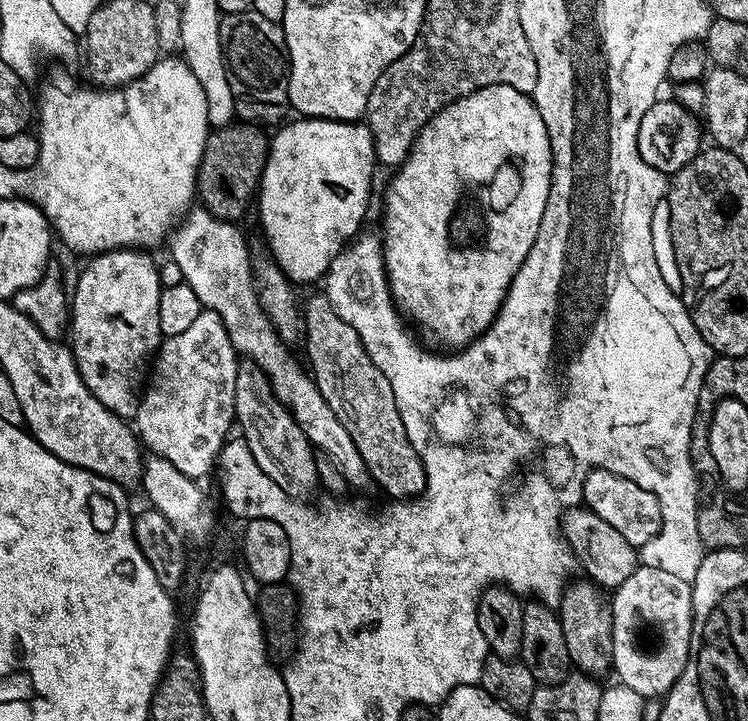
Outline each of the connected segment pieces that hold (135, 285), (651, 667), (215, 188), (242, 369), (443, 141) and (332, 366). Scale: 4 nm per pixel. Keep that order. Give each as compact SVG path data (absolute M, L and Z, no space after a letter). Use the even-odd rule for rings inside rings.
M119 248L91 257L88 264L79 269L76 287L70 296L70 347L76 360L82 382L102 404L121 420L131 421L138 414L140 397L146 387L150 361L155 357L161 343L159 328L159 296L161 284L157 261L152 261L147 251L135 248Z
M637 566L634 574L611 593L610 603L614 630L612 631L612 667L619 683L630 686L639 696L663 698L678 682L690 654L692 637L692 585L687 580L666 574L666 570Z
M233 122L209 135L196 176L197 195L201 205L217 219L240 221L251 198L253 201L268 161L270 136L264 132L263 127L252 122Z
M241 361L237 365L235 380L235 414L236 424L241 428L241 437L250 446L255 464L279 489L281 489L292 500L308 500L315 490L319 489L319 478L315 466L315 451L302 433L297 420L293 418L292 412L277 398L273 392L272 383L269 378L252 361Z
M495 84L495 85L494 85L494 86L486 86L486 87L485 87L485 88L480 88L480 89L478 89L478 90L477 90L477 92L471 92L471 93L470 93L470 94L466 94L466 95L465 95L465 96L463 96L463 97L462 97L462 98L458 98L458 99L457 99L457 100L455 100L455 102L453 102L453 104L447 104L447 106L445 106L445 108L443 108L443 110L441 110L441 111L440 111L440 112L439 112L439 113L438 113L438 115L437 115L437 116L436 116L436 117L435 117L435 118L433 118L433 120L429 120L429 122L428 122L428 125L426 125L426 127L424 127L424 128L421 128L421 129L420 129L420 131L419 131L419 132L417 132L417 134L416 134L416 139L415 139L415 140L413 140L413 142L412 142L412 149L410 149L410 150L409 150L409 152L408 152L408 156L407 156L407 157L406 157L406 159L404 159L404 163L403 163L403 164L401 164L401 165L400 165L400 167L399 167L399 168L397 168L397 169L395 169L395 172L394 172L394 175L393 175L393 176L396 176L396 177L394 177L394 178L393 178L393 180L392 180L392 181L390 181L390 182L389 182L389 184L388 184L388 189L386 189L386 190L385 190L385 192L384 192L384 232L383 232L383 231L382 231L382 243L383 243L383 245L384 245L384 271L385 271L385 273L386 273L386 275L387 275L387 277L388 277L388 289L389 289L389 290L391 290L391 292L392 292L392 300L393 300L393 302L395 302L395 303L396 303L396 307L397 307L397 308L399 308L399 310L400 310L400 315L401 315L401 316L403 316L403 317L405 317L405 318L407 318L407 319L408 319L408 320L409 320L409 321L411 321L411 323L412 323L412 320L413 320L413 322L414 322L414 323L416 323L416 324L417 324L417 326L418 326L418 327L420 327L420 328L421 328L421 330L422 330L422 331L424 331L424 332L425 332L425 334L426 334L426 335L428 335L428 336L429 336L429 338L430 338L430 339L432 339L432 340L433 340L433 342L434 342L434 343L436 343L436 344L445 344L445 346L446 346L446 347L448 347L448 348L445 348L445 349L448 349L448 350L459 350L459 349L461 349L461 348L466 348L466 347L468 347L468 345L469 345L469 344L471 344L471 343L472 343L472 341L473 341L473 340L476 340L476 339L477 339L477 338L479 338L479 337L480 337L480 336L481 336L481 335L482 335L482 333L483 333L483 332L484 332L484 331L485 331L485 330L487 330L487 329L488 329L488 327L489 327L489 326L490 326L490 325L491 325L491 324L492 324L492 323L494 323L494 321L496 321L496 315L497 315L497 314L498 314L498 313L499 313L499 312L500 312L500 308L501 308L501 307L502 307L502 306L503 306L503 305L504 305L504 299L505 299L505 298L506 298L506 294L507 294L507 293L508 293L508 288L509 288L509 287L510 287L510 285L512 285L512 279L514 279L514 277L516 277L516 272L517 272L517 270L519 270L519 268L520 268L520 267L521 267L521 266L522 266L522 262L526 262L526 254L530 254L530 246L534 246L534 242L535 242L535 241L536 241L536 239L537 239L537 238L538 238L538 226L539 226L539 225L540 225L540 223L541 223L541 222L542 222L542 214L543 214L543 213L544 213L544 211L545 211L545 210L546 210L546 202L547 202L547 201L548 201L548 195L549 195L549 194L550 194L550 182L551 182L551 181L552 181L552 147L551 147L551 146L550 146L550 138L549 138L549 137L548 137L548 135L547 135L547 134L546 134L546 122L542 122L542 114L538 114L538 106L537 106L537 105L536 105L536 102L535 102L535 100L533 100L533 99L531 99L531 98L530 98L530 96L529 96L529 93L526 93L526 92L519 92L519 91L518 91L518 90L514 90L514 86L502 86L502 85L501 85L501 84ZM523 108L525 108L525 110L526 110L526 111L528 111L528 112L529 112L529 116L528 116L528 117L524 117L524 116L523 116L523 114L522 114L522 113L520 113L520 111L522 111L522 110L523 110ZM464 188L476 188L476 189L474 189L474 190L473 190L473 192L468 192L468 193L466 193L466 194L465 194L465 196L464 196L464 197L462 197L462 198L461 198L461 200L460 200L460 195L462 195L462 194L463 194L463 192L464 192ZM459 200L460 200L460 204L461 204L461 208L460 208L460 212L456 212L456 203L458 203L458 202L459 202Z
M327 295L312 296L308 305L302 308L302 345L308 351L308 360L312 363L310 375L316 381L322 398L338 414L338 422L346 426L346 434L358 446L358 454L362 454L362 462L366 462L366 470L370 470L372 483L388 495L388 498L416 498L423 493L426 486L424 463L420 455L410 446L410 438L406 438L406 426L402 426L402 414L398 414L398 402L394 402L394 390L390 390L390 382L386 374L370 362L366 354L366 346L362 346L362 338L358 338L358 330L342 322L338 314L334 314L334 306L330 306Z

